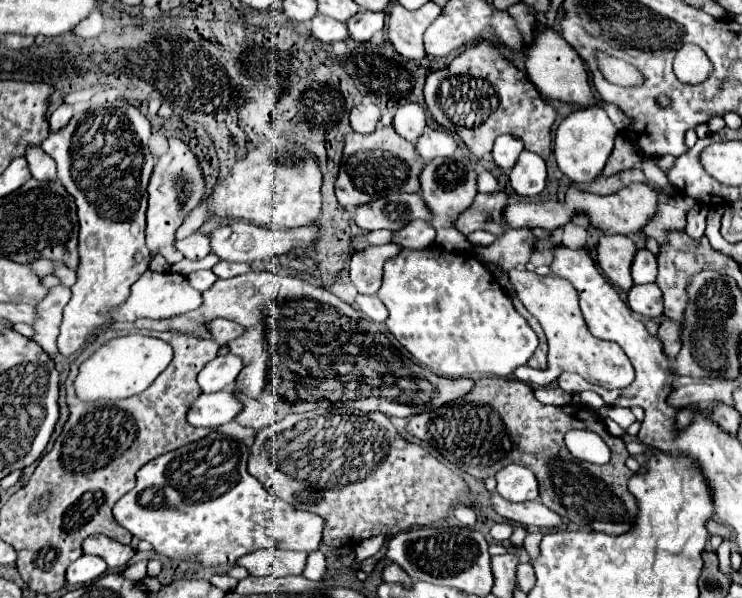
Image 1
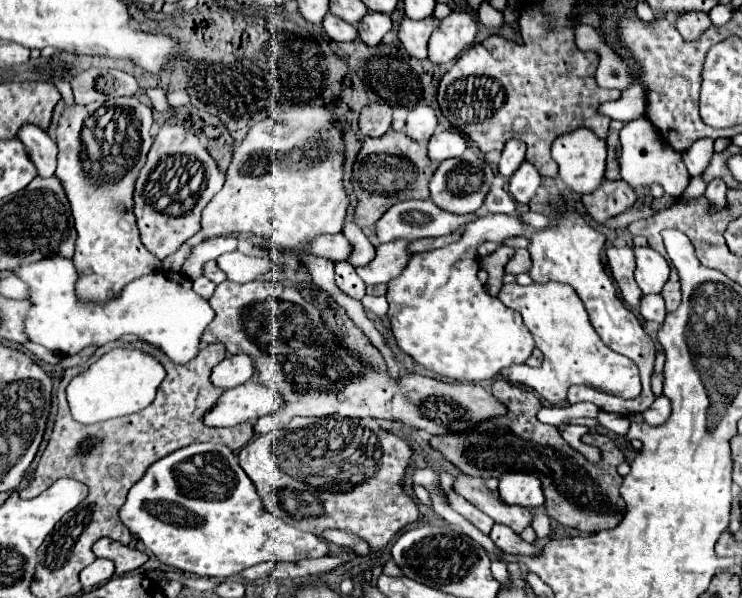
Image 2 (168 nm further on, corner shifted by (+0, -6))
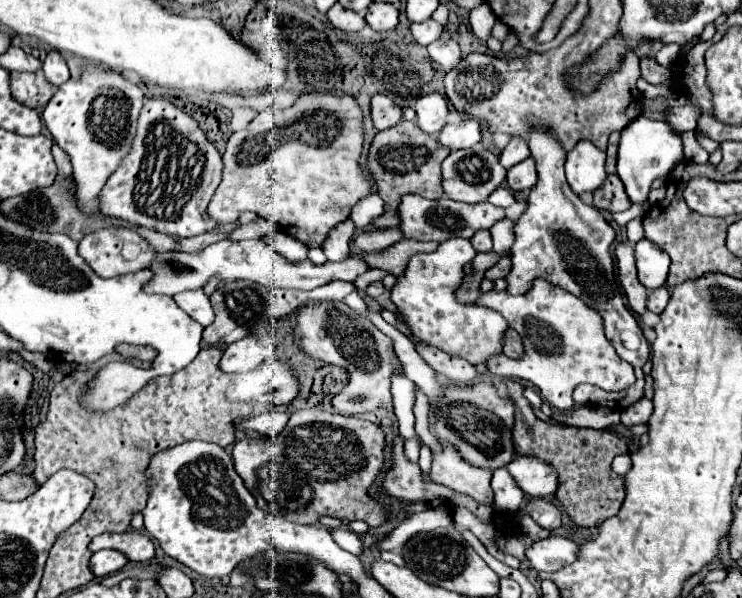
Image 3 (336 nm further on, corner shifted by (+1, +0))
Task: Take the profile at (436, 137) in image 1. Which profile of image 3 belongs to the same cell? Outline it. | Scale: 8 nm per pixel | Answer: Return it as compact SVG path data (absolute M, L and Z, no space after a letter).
M465 118L459 124L447 124L437 138L449 150L471 148L481 140L481 122L477 118Z

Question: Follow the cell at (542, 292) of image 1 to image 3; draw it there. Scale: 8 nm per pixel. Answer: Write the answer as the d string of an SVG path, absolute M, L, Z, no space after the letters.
M535 280L527 296L507 296L507 292L489 290L477 298L477 304L499 312L507 318L509 328L517 330L523 340L523 356L509 358L503 353L493 354L487 360L491 374L501 378L527 380L541 390L541 398L557 410L573 408L573 390L579 384L595 384L609 392L619 392L635 382L633 368L621 360L605 338L601 316L583 304L577 296L563 292L555 284Z

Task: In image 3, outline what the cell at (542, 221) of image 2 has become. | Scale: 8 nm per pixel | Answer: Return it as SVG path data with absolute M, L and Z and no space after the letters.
M407 194L407 196L403 196L403 202L399 206L399 216L401 216L401 230L403 230L405 238L445 242L453 236L471 238L477 230L491 228L497 220L505 218L505 210L497 208L489 202L463 204L463 202L449 200L447 196L443 196L441 200L427 200L427 198L421 198L417 194Z

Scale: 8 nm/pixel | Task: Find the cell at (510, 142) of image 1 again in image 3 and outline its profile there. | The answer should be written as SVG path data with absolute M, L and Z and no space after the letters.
M513 136L511 142L505 146L505 150L501 152L499 160L501 160L501 164L503 164L505 168L511 168L511 166L523 162L523 160L529 158L529 156L531 156L531 152L529 152L529 146L527 146L525 138Z

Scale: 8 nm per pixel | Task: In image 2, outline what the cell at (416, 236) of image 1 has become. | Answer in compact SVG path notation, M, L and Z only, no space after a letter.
M398 238L394 242L380 244L376 248L376 258L362 268L356 268L358 276L366 284L388 284L392 278L400 276L408 266L412 254L408 252L408 240Z

